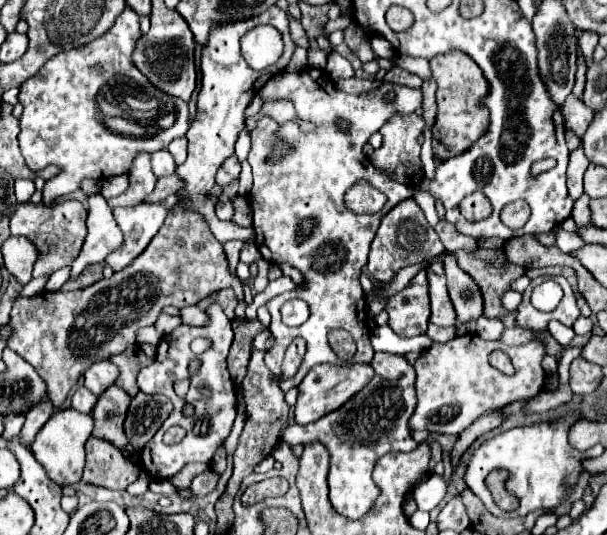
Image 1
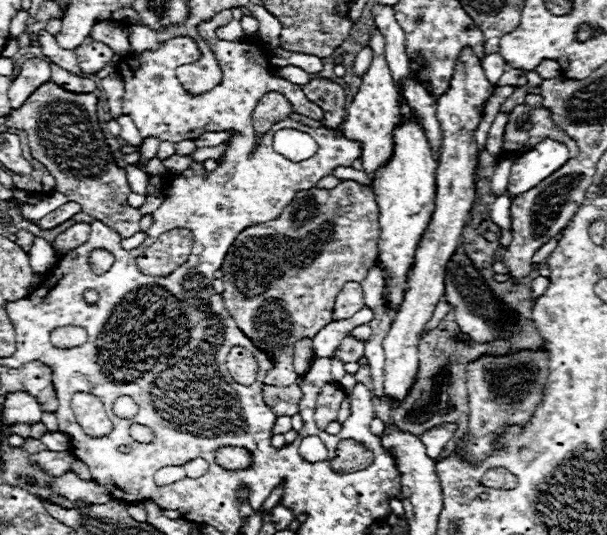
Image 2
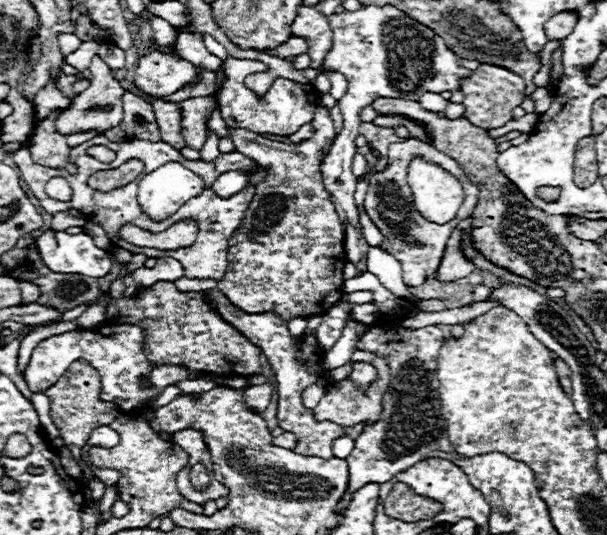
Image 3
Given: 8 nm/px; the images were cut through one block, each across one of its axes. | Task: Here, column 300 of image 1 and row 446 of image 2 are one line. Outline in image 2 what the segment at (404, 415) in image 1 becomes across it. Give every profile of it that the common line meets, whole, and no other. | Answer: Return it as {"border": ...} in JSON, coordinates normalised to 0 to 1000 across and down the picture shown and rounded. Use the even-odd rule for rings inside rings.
{"border":[[[731,793],[731,796],[718,796],[712,804],[695,807],[692,822],[702,834],[702,849],[718,860],[725,852],[725,845],[731,841],[731,834],[738,830],[738,822],[748,815],[751,800],[755,800],[755,793]]]}

